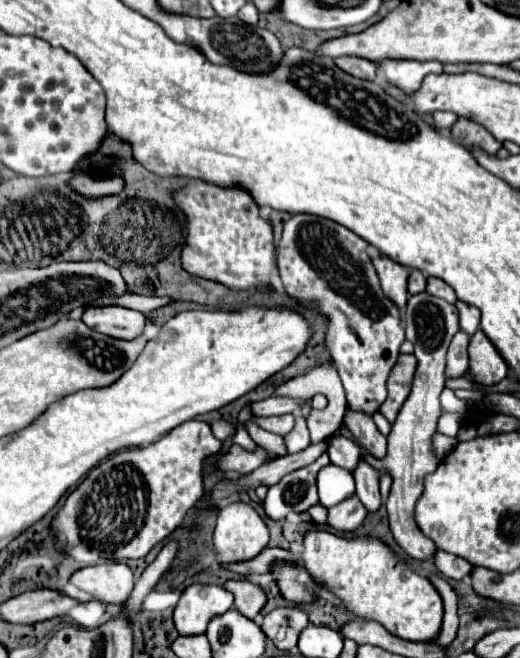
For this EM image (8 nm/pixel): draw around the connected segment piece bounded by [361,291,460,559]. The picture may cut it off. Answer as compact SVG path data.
M418 293L408 297L408 305L404 309L404 323L406 323L406 339L414 343L414 353L418 359L416 377L412 383L412 393L404 401L396 421L392 423L392 431L388 435L388 451L386 457L376 459L372 455L361 454L367 463L376 467L378 471L384 471L392 477L392 489L390 497L386 501L388 517L390 517L390 529L398 545L416 559L432 559L436 545L430 537L424 537L420 533L420 527L414 523L414 507L416 501L422 495L424 489L424 477L432 473L438 467L438 459L432 453L432 433L436 431L438 417L442 413L440 409L440 393L444 389L444 367L446 367L446 349L450 339L460 331L458 325L458 309L440 299L432 297L430 293Z

